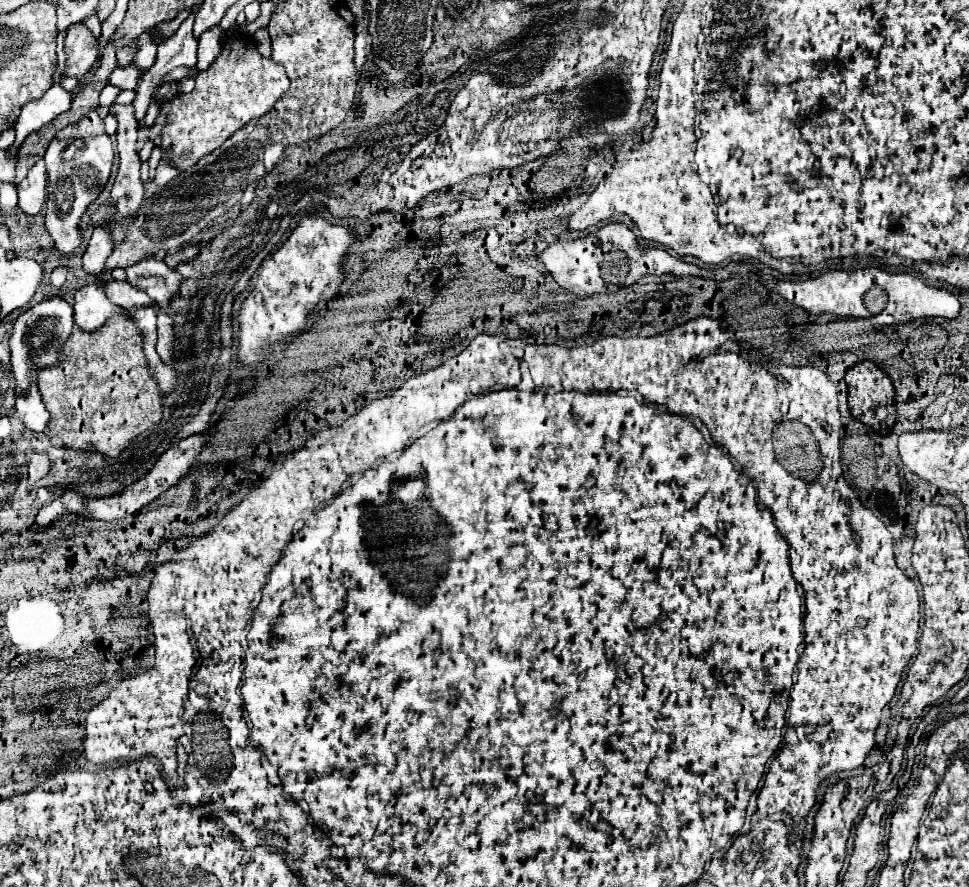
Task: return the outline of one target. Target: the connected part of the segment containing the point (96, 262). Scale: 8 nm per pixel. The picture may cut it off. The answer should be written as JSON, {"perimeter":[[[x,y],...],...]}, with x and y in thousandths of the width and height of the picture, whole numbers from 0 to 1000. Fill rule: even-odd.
{"perimeter":[[[111,256],[97,258],[97,263],[93,267],[93,274],[91,274],[91,281],[89,281],[87,290],[85,290],[87,306],[93,308],[93,310],[103,310],[105,303],[107,303],[109,292],[116,285],[116,278],[118,278],[116,260]]]}

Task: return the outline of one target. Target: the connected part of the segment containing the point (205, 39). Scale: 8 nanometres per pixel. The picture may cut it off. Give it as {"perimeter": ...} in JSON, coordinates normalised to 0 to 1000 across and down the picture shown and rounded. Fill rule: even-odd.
{"perimeter":[[[217,33],[206,42],[206,46],[204,46],[206,48],[206,53],[204,53],[204,71],[202,71],[204,80],[215,78],[219,73],[219,69],[225,64],[225,60],[227,60],[227,42],[229,42],[227,33]]]}

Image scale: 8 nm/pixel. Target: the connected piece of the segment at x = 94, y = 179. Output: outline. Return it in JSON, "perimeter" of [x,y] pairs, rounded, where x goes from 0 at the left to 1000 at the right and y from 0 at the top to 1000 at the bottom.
{"perimeter":[[[95,125],[80,139],[64,145],[60,154],[52,161],[45,179],[52,197],[47,242],[45,242],[47,263],[52,265],[56,278],[64,287],[72,287],[85,276],[80,254],[83,245],[87,242],[91,231],[105,218],[107,209],[111,206],[118,182],[116,157],[107,150],[107,136],[101,132],[101,125]]]}

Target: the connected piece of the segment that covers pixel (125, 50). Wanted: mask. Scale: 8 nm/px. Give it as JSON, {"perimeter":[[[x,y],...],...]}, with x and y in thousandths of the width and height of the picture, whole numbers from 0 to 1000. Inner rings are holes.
{"perimeter":[[[132,51],[132,53],[126,53],[120,64],[122,64],[122,76],[132,76],[138,71],[138,62],[142,57],[142,51]]]}

